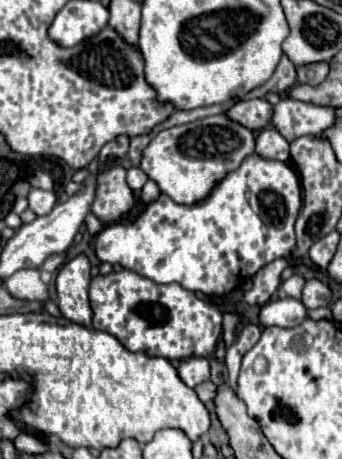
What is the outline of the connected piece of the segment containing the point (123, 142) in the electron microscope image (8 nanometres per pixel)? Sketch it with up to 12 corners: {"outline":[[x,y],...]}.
{"outline":[[117,136],[99,152],[99,172],[107,166],[109,156],[125,158],[129,136]]}

